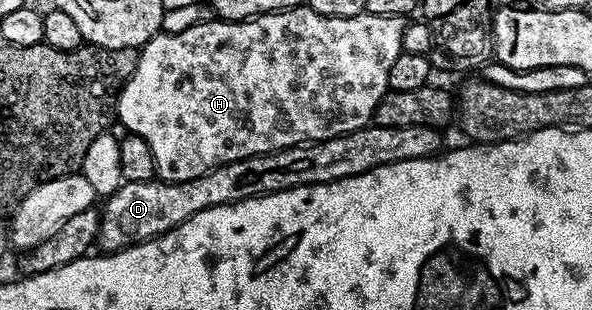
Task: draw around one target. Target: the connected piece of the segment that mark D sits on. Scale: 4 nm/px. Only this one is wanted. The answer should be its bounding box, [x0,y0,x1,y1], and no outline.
[96,123,442,253]

